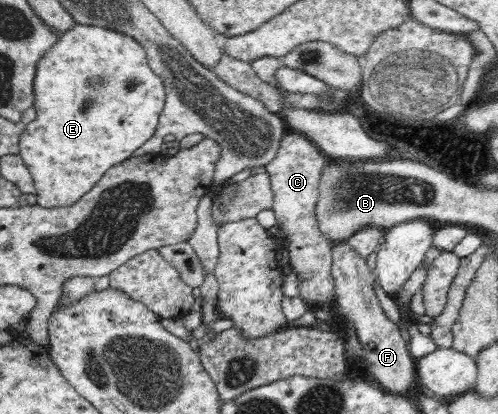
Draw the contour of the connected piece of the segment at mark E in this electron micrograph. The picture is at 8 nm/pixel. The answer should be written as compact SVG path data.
M75 24L62 33L37 60L32 105L35 120L22 131L19 155L34 179L40 207L76 205L109 168L129 159L155 136L166 105L166 89L147 61L145 48L136 39L115 30L83 24Z

